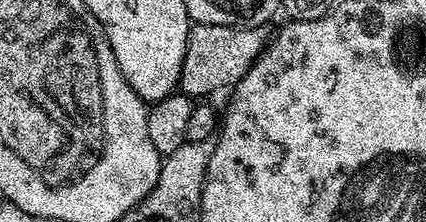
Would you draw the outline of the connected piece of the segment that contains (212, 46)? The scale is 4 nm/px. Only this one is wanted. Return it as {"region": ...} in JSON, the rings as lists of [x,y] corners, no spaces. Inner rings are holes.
{"region":[[[191,24],[182,64],[181,92],[191,99],[206,99],[217,89],[229,90],[258,62],[268,44],[267,30],[237,25]]]}

